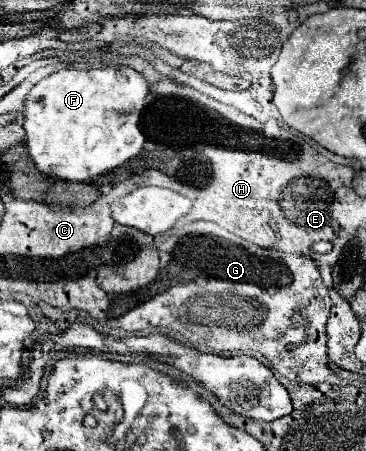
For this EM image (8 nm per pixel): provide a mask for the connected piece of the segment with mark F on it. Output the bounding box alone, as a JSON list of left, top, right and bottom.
[24,66,150,182]

